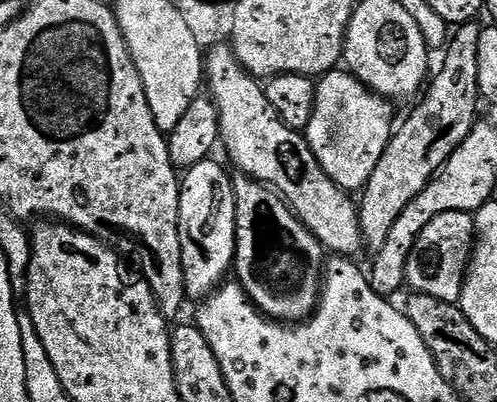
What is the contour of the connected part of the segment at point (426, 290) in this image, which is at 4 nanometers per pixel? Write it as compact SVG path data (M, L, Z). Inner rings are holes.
M444 213L423 227L419 239L415 239L415 247L411 247L411 259L407 259L405 272L408 288L413 293L433 296L439 301L460 302L465 270L473 256L473 219L471 213Z

